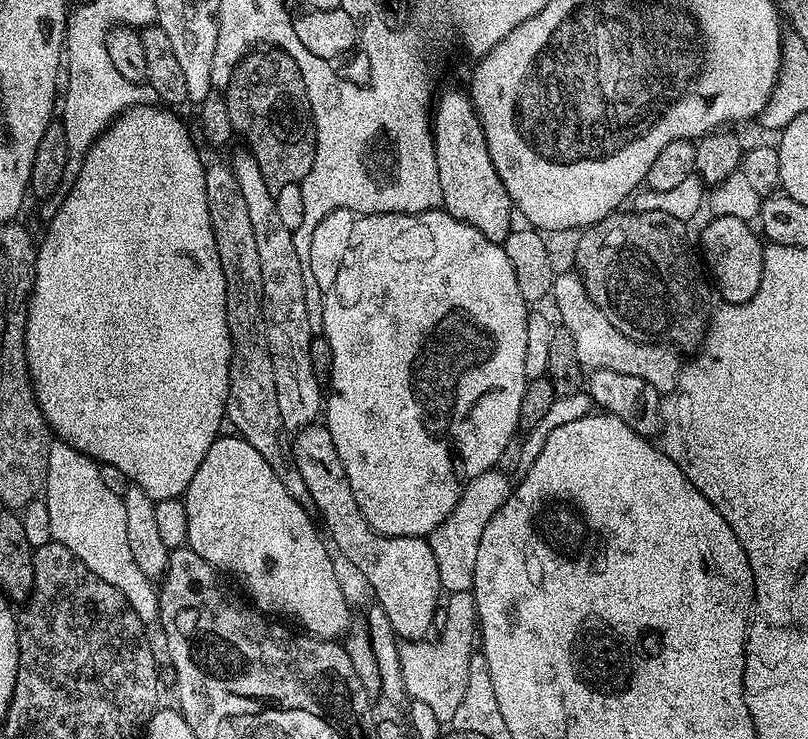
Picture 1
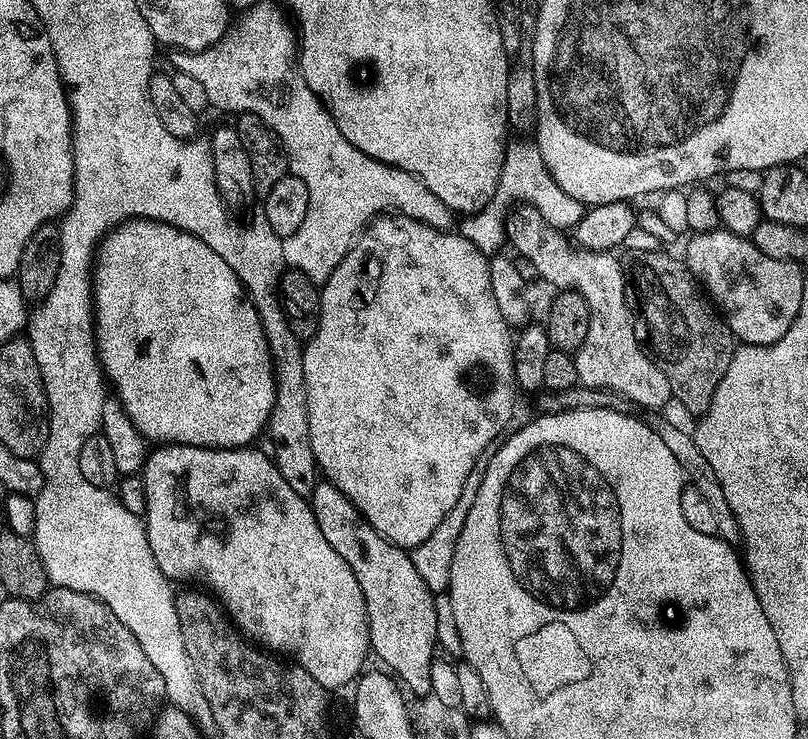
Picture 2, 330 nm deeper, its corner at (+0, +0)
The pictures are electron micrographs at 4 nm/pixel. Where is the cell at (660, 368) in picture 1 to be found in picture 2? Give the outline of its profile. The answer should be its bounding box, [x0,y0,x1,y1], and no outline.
[505,203,672,409]

